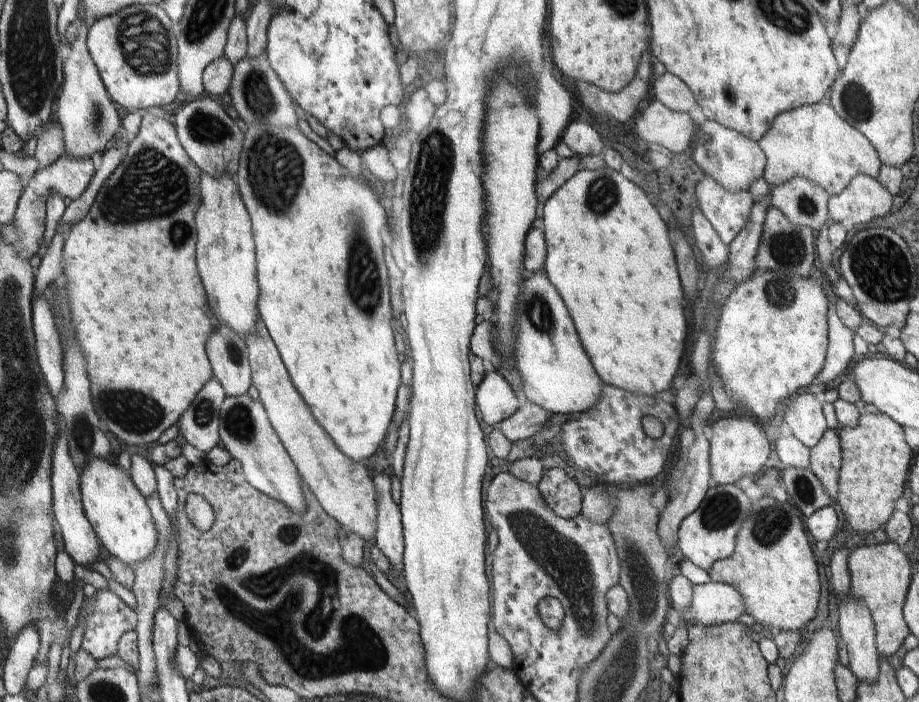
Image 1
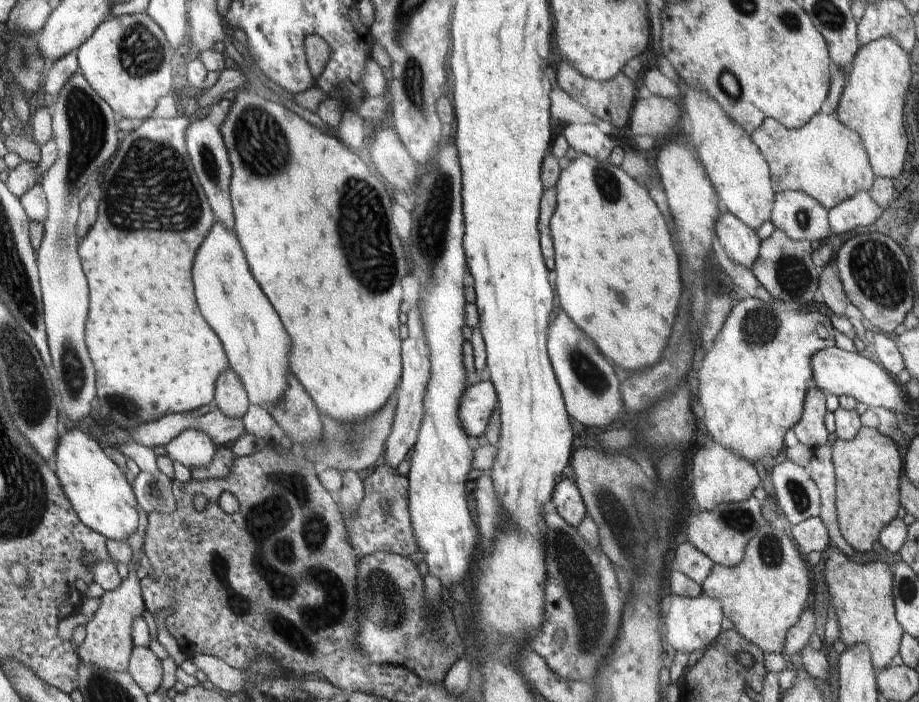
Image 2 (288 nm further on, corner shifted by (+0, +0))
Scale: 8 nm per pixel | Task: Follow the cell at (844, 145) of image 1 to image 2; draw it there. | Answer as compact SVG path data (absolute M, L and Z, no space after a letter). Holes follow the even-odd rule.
M819 112L799 130L789 130L777 120L765 118L763 124L751 132L751 140L769 166L769 180L775 194L803 192L829 212L857 192L869 192L873 186L875 174L859 134L843 126L835 114L827 116Z

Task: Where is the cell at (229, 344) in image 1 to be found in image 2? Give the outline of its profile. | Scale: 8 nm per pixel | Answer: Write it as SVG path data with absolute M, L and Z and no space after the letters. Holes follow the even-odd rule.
M229 368L215 382L215 404L229 420L241 420L251 406L243 382Z

